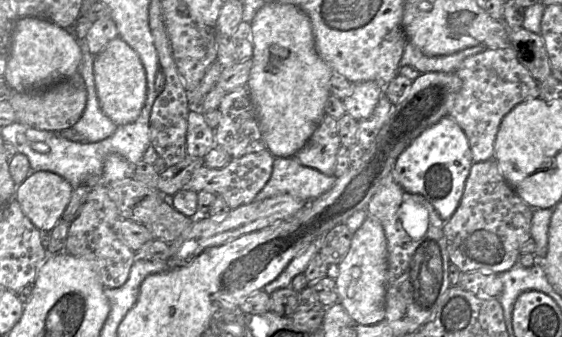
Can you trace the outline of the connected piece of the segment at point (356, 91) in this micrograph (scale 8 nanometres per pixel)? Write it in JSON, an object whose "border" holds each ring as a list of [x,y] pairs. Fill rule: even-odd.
{"border":[[[376,81],[353,84],[351,95],[342,100],[346,113],[357,121],[369,118],[383,94],[383,89],[384,86]]]}

